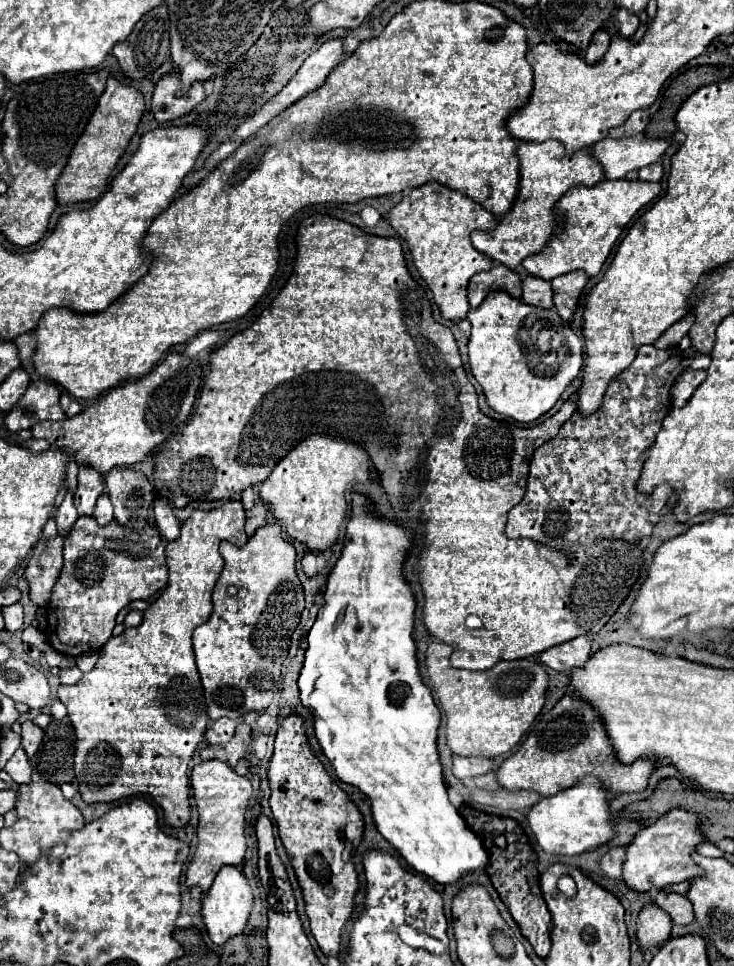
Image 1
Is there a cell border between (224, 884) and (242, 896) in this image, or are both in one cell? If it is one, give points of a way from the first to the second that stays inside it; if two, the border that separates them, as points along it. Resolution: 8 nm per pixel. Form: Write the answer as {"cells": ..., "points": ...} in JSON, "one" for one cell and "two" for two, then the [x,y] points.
{"cells":"one","points":[[234,891]]}

